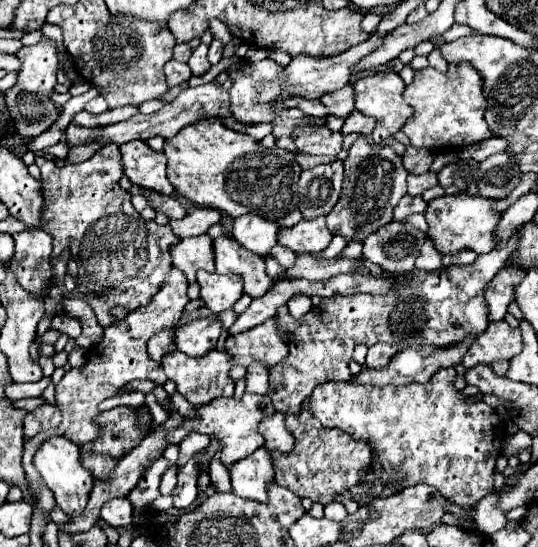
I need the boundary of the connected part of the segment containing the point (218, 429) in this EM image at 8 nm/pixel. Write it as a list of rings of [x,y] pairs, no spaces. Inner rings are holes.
[[[246,392],[240,400],[236,398],[214,398],[210,404],[204,404],[196,410],[196,418],[188,418],[188,426],[180,426],[180,430],[174,430],[168,438],[170,444],[180,444],[180,440],[190,432],[202,432],[208,436],[216,436],[220,440],[220,444],[224,446],[222,450],[222,462],[226,466],[230,466],[232,462],[238,462],[240,458],[246,458],[248,454],[252,454],[256,448],[260,448],[264,444],[262,434],[258,432],[258,424],[272,416],[276,410],[272,406],[272,400],[268,396],[260,396],[260,394],[250,394]]]

